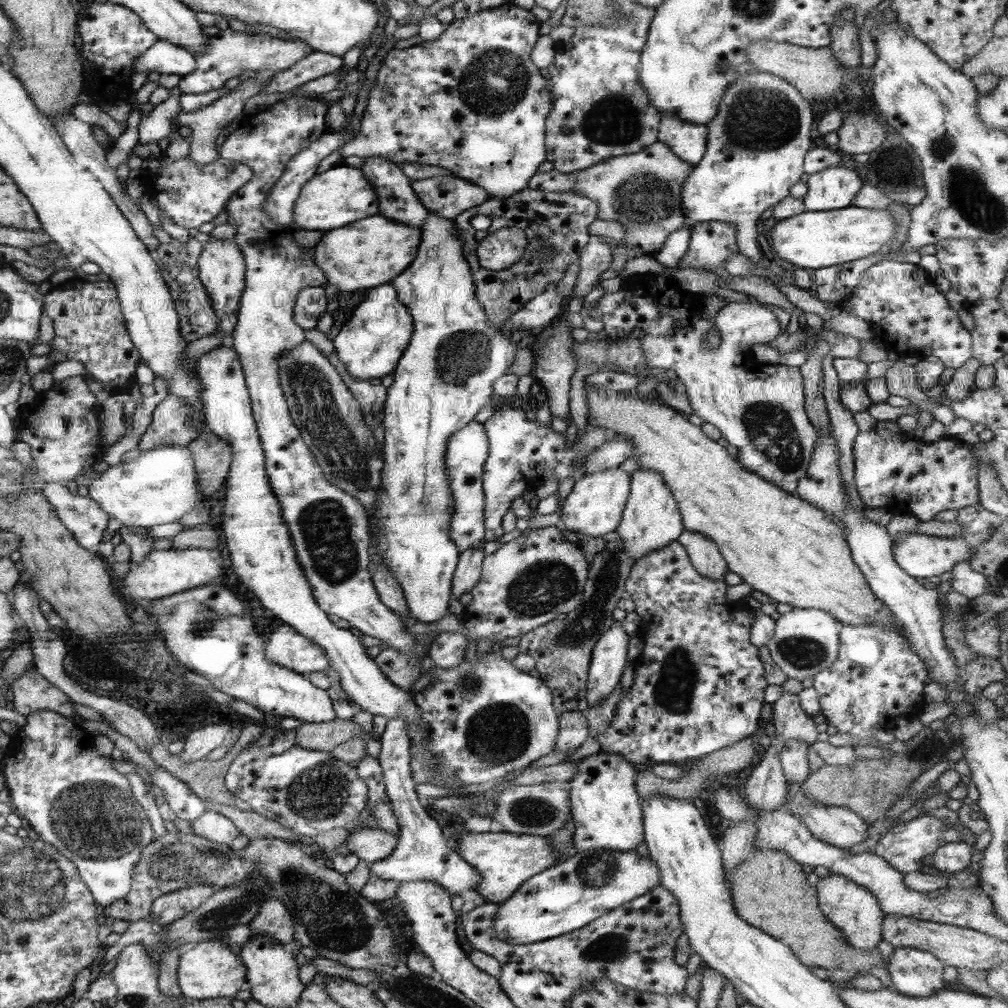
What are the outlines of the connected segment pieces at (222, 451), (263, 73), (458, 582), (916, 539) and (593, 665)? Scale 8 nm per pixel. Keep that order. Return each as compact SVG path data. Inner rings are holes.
M204 432L186 448L195 462L199 489L205 498L210 498L226 482L231 470L234 460L231 444L212 432Z
M261 70L256 72L253 77L250 77L246 81L240 81L240 84L232 89L230 92L218 97L212 104L208 106L200 107L198 110L184 112L181 111L175 118L172 118L172 122L180 124L182 126L189 126L192 130L192 142L190 142L190 154L187 156L192 162L214 162L219 159L219 151L216 149L216 138L220 134L221 130L228 126L232 121L236 119L245 120L244 117L244 104L246 100L255 94L263 92L263 86L274 76L271 70Z
M482 544L460 553L452 581L451 599L459 599L461 594L472 590L480 582L482 565L486 552Z
M978 502L975 505L960 508L955 522L961 527L958 534L951 537L937 537L920 533L909 533L904 539L896 541L893 545L894 560L900 565L906 574L921 581L930 579L931 576L939 576L943 572L950 572L958 562L969 561L973 550L988 540L1004 519L986 510Z
M613 623L594 645L587 682L590 707L604 700L620 682L628 658L628 639L623 624Z

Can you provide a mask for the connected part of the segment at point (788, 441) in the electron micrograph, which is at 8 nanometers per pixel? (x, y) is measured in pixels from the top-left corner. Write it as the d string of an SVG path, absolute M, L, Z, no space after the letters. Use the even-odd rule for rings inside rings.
M718 221L696 222L691 224L691 228L689 247L677 266L662 265L661 272L641 274L638 276L638 288L626 287L628 278L624 278L624 285L618 292L604 293L593 307L602 312L601 320L604 322L604 332L608 340L622 341L629 337L632 331L641 332L641 351L649 368L674 370L686 386L693 414L704 423L720 429L722 437L738 449L736 458L744 468L795 494L799 478L806 476L818 439L817 429L812 426L806 413L804 379L798 367L781 364L766 366L760 364L752 354L751 348L754 344L772 342L781 333L780 322L772 311L756 302L740 304L735 301L722 307L716 316L706 318L704 296L680 290L679 283L672 276L673 270L704 268L712 271L716 266L724 267L726 261L739 252L736 227L733 224ZM713 328L717 328L720 333L720 344L716 348L705 347L704 337Z

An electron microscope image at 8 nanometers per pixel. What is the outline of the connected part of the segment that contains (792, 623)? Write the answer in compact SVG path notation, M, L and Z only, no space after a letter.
M793 608L775 620L772 638L767 642L768 650L787 678L803 681L837 661L842 627L841 622L823 610Z

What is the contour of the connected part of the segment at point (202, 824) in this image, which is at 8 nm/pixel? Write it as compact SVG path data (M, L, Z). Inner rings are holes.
M206 811L200 818L191 822L193 831L212 842L229 846L241 832L235 823L216 811Z

